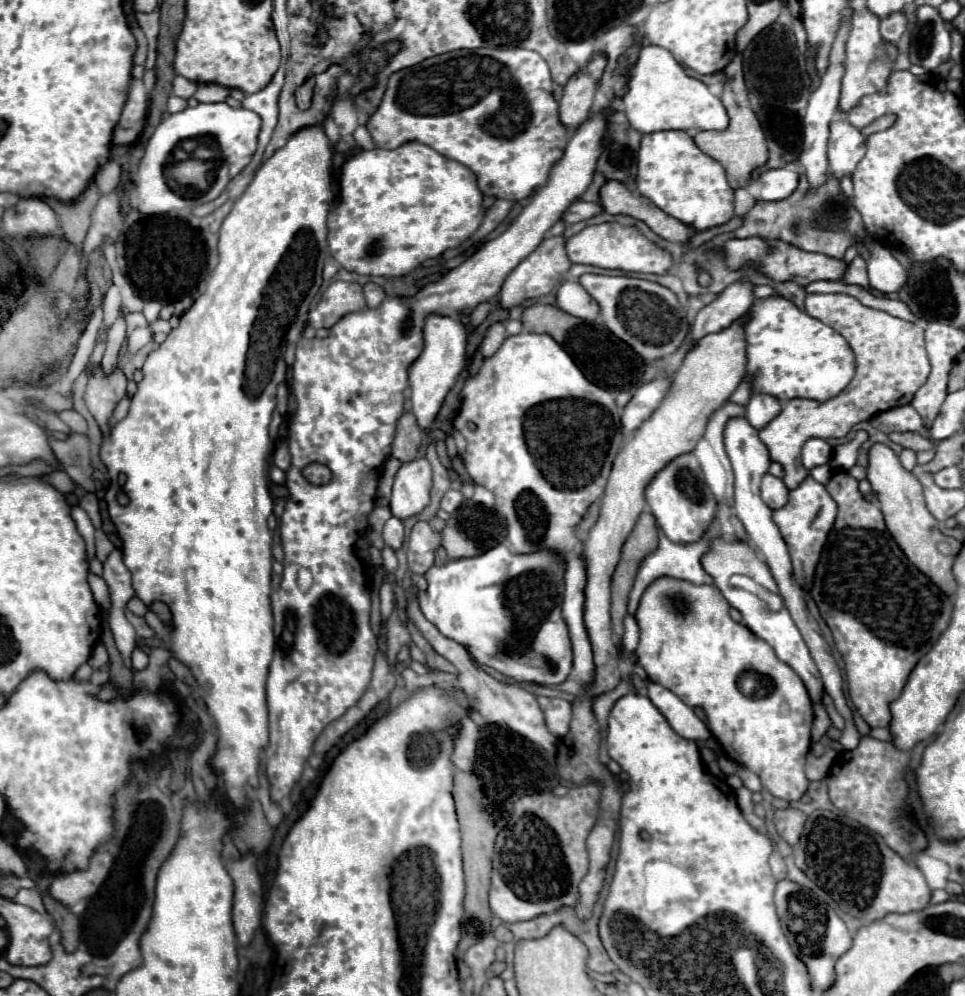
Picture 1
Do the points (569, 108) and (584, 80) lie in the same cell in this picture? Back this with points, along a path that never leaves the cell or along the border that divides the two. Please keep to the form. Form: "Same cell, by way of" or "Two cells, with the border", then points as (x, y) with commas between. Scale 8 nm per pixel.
Same cell, by way of (573, 96)

